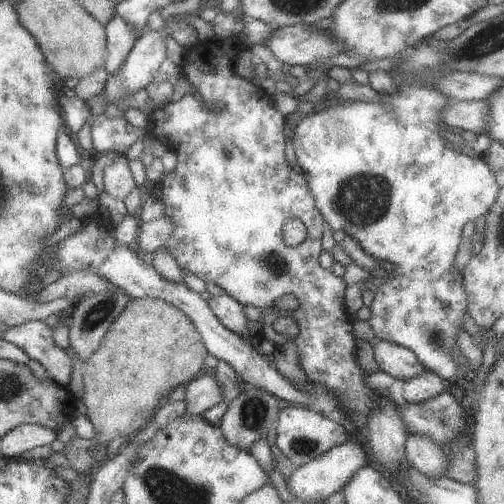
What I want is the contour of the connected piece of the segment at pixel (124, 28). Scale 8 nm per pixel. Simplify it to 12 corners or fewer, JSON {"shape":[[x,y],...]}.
{"shape":[[118,14],[106,24],[106,64],[116,74],[138,36]]}

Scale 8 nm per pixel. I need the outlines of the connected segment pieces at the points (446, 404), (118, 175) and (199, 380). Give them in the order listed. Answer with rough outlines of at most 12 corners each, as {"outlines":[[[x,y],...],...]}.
{"outlines":[[[448,392],[398,414],[407,432],[444,449],[466,428],[464,408]],[[120,154],[103,170],[104,192],[124,200],[134,188],[129,158]],[[210,370],[185,385],[190,416],[222,401],[222,386]]]}

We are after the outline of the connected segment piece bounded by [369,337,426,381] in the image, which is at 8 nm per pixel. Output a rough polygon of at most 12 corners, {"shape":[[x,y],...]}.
{"shape":[[378,337],[369,343],[381,371],[396,380],[426,372],[414,352]]}

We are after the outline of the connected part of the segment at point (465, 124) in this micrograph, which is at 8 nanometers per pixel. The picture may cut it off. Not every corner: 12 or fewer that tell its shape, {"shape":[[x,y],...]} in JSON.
{"shape":[[452,99],[442,122],[477,135],[488,124],[488,102]]}

